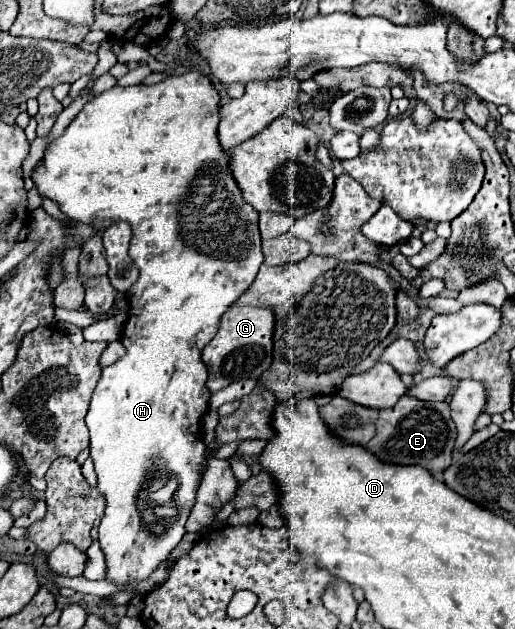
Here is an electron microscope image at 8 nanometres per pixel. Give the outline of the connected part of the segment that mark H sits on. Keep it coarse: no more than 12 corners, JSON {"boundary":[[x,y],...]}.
{"boundary":[[201,72],[115,86],[33,172],[133,228],[87,412],[107,582],[185,536],[201,350],[263,262]]}

